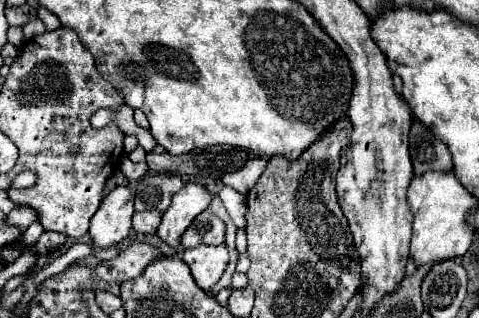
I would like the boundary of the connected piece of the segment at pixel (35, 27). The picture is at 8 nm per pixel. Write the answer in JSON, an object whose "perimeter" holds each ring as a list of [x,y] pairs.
{"perimeter":[[[31,17],[31,19],[23,25],[23,35],[29,37],[29,39],[33,39],[33,37],[37,37],[37,35],[43,35],[43,33],[45,33],[45,25],[43,25],[43,21],[41,21],[39,17]]]}

